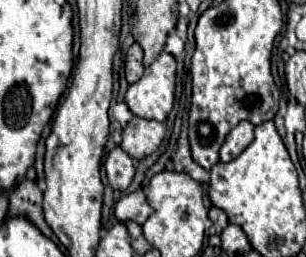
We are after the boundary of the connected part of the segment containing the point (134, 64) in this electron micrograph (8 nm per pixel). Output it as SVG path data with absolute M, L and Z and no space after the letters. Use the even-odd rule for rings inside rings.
M133 43L125 59L125 77L129 83L135 83L143 75L143 49L139 43Z

